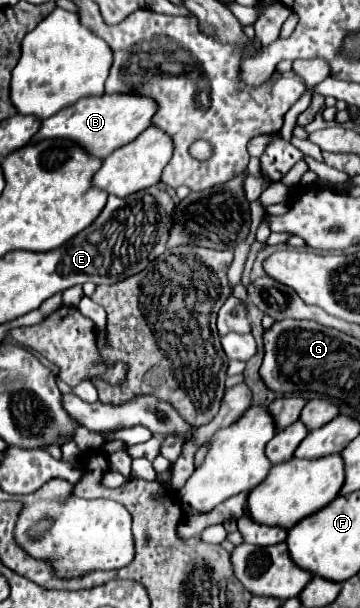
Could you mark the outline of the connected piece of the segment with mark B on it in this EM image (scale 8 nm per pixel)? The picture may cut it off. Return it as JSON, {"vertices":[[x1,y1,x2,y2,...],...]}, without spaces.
{"vertices":[[102,94,80,98,76,104,60,110,58,114,46,118,34,142,46,138,68,138,78,142,88,150,88,154,106,158,116,148,136,140,146,128,152,126,152,116,156,114,158,104,152,98,144,98,138,94]]}

